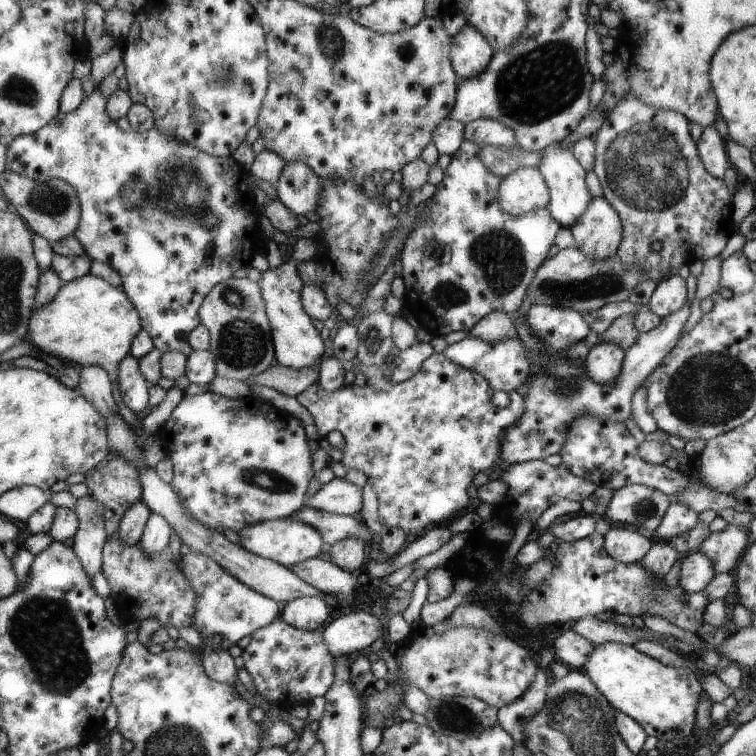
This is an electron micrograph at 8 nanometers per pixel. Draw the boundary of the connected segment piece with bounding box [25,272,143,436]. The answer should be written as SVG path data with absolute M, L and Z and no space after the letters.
M91 272L81 279L76 279L62 285L58 296L40 308L35 309L31 320L29 336L25 339L30 342L42 355L55 356L63 363L69 363L80 367L89 367L96 365L104 367L110 375L112 383L112 396L118 412L130 427L135 429L137 436L142 435L142 421L137 415L122 402L121 392L118 390L118 372L123 358L131 352L132 341L136 334L143 328L143 321L140 318L139 310L132 304L131 299L122 288L112 286L112 283L106 282L100 277L95 277Z

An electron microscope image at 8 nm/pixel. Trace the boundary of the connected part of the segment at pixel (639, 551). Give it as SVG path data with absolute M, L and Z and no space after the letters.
M610 527L604 536L607 553L618 562L639 563L643 556L652 548L652 542L636 531L626 528Z

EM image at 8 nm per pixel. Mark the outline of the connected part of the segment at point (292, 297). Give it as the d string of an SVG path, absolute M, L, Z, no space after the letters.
M290 258L278 267L269 267L261 272L262 276L258 283L271 321L271 330L274 332L275 360L282 366L299 369L311 365L314 361L320 361L320 356L324 354L324 342L310 320L311 315L304 312L304 284L297 270L297 263Z

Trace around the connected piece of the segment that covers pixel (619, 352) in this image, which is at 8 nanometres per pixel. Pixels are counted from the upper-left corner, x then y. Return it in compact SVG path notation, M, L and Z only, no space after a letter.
M599 341L585 358L589 377L597 383L611 383L620 374L625 350L614 343Z

